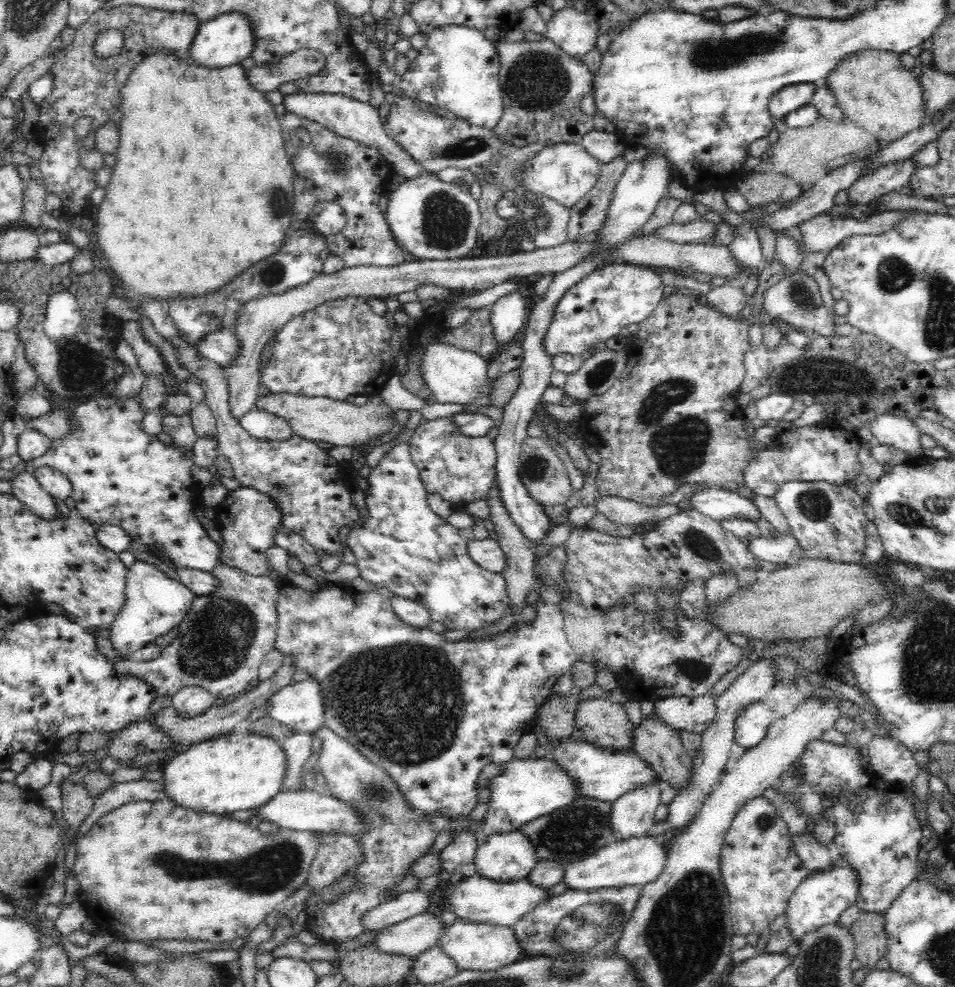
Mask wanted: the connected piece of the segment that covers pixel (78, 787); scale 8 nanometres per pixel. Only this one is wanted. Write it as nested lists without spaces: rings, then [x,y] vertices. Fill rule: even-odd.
[[[64,780],[58,786],[62,796],[61,812],[72,828],[78,828],[92,808],[93,799],[88,795],[82,782]]]

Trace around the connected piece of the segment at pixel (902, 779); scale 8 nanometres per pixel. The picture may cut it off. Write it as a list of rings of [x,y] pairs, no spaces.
[[[874,737],[865,747],[868,765],[878,777],[905,786],[915,780],[919,766],[914,753],[898,739]]]

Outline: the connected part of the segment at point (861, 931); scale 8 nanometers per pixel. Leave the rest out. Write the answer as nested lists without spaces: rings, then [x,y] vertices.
[[[860,910],[848,931],[854,939],[854,958],[862,967],[874,968],[888,948],[883,912]]]

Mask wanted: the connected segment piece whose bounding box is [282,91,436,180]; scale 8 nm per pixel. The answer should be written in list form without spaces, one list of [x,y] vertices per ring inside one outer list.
[[[300,91],[283,96],[282,104],[286,107],[286,113],[292,113],[318,125],[325,126],[328,130],[345,136],[350,140],[360,141],[363,145],[378,149],[378,152],[391,164],[394,174],[402,174],[406,179],[420,178],[420,176],[436,176],[422,169],[422,165],[416,162],[386,131],[380,121],[376,108],[369,103],[353,100],[342,94],[312,94]]]

